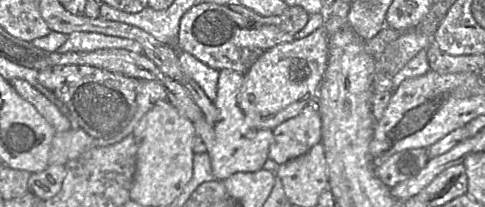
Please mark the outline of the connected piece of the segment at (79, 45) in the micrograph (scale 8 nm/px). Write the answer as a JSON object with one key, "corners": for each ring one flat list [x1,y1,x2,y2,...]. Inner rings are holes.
{"corners":[[74,32,56,52,91,52,100,49,124,49,142,54,139,42,94,32]]}

